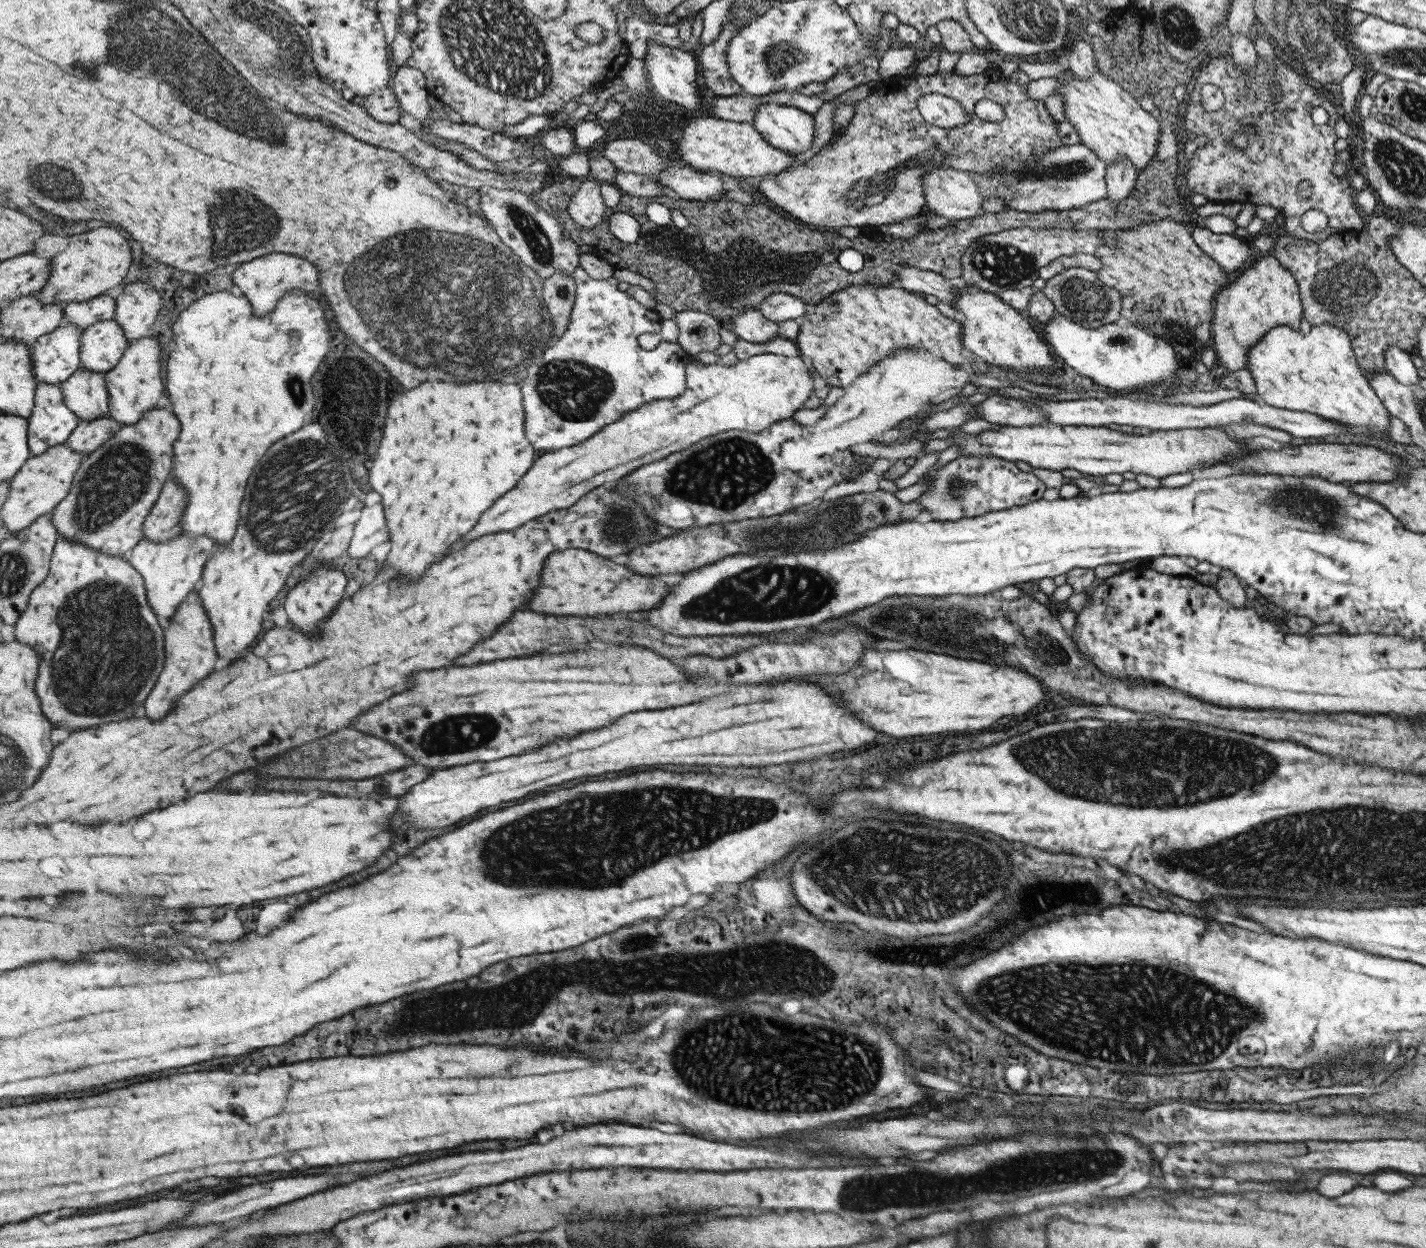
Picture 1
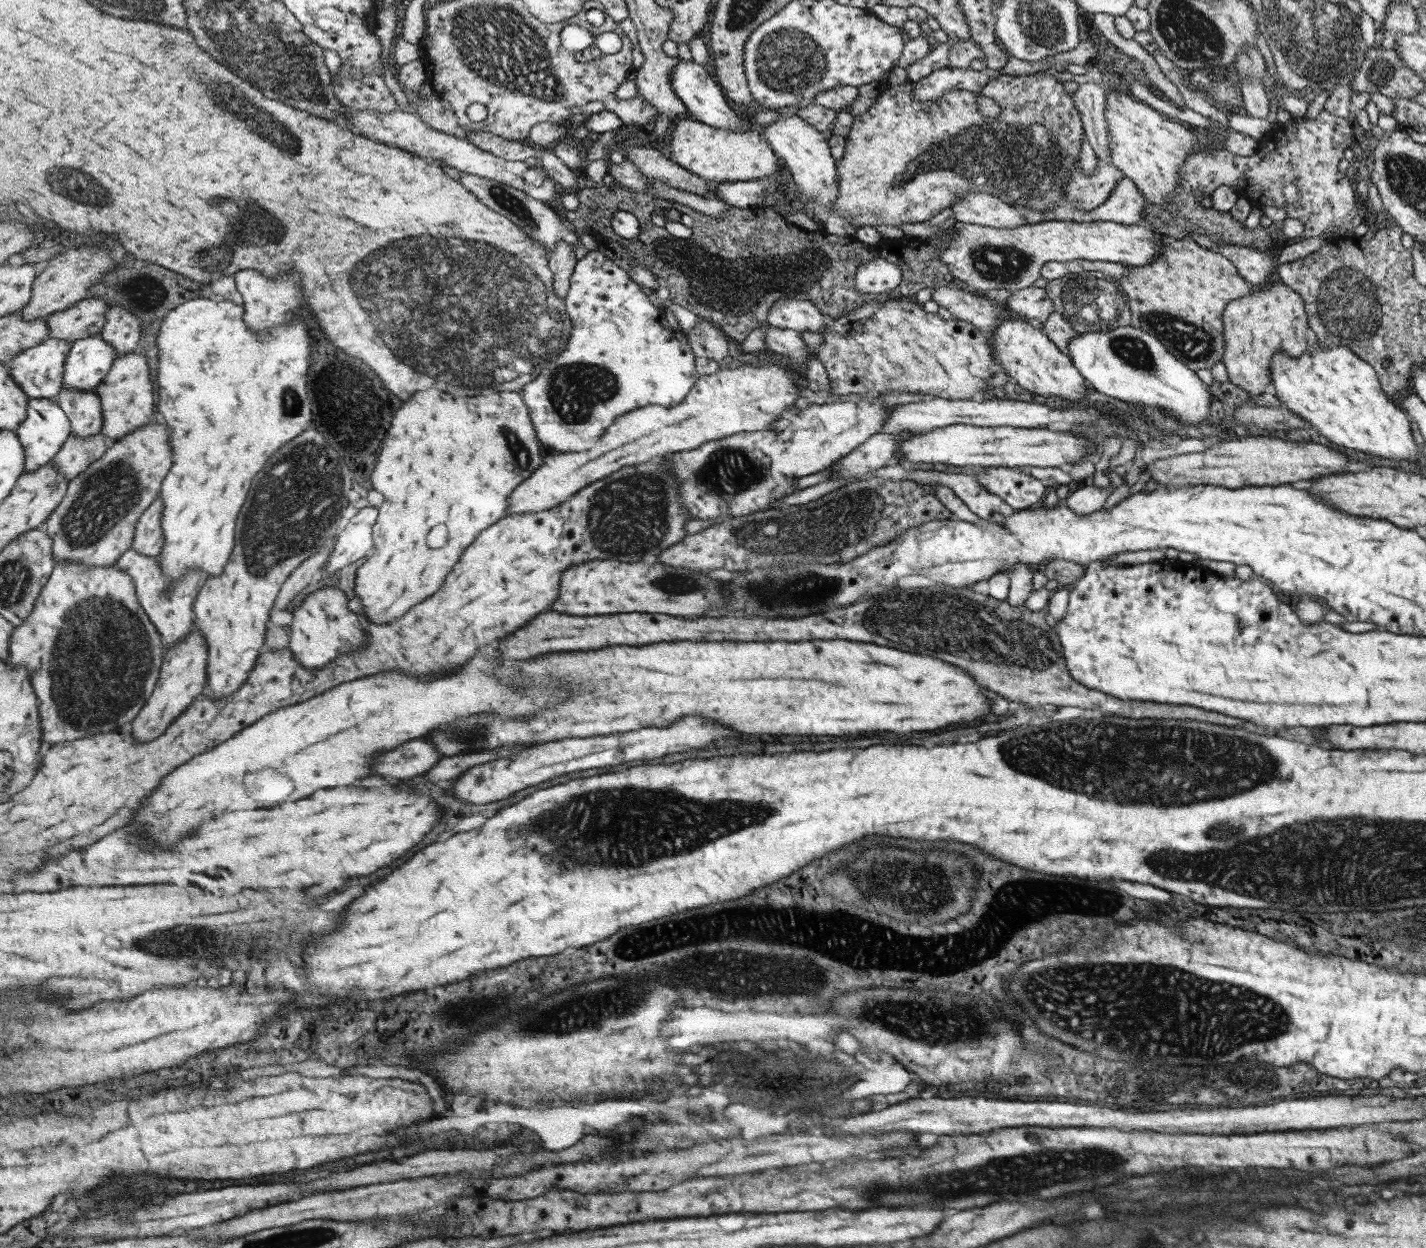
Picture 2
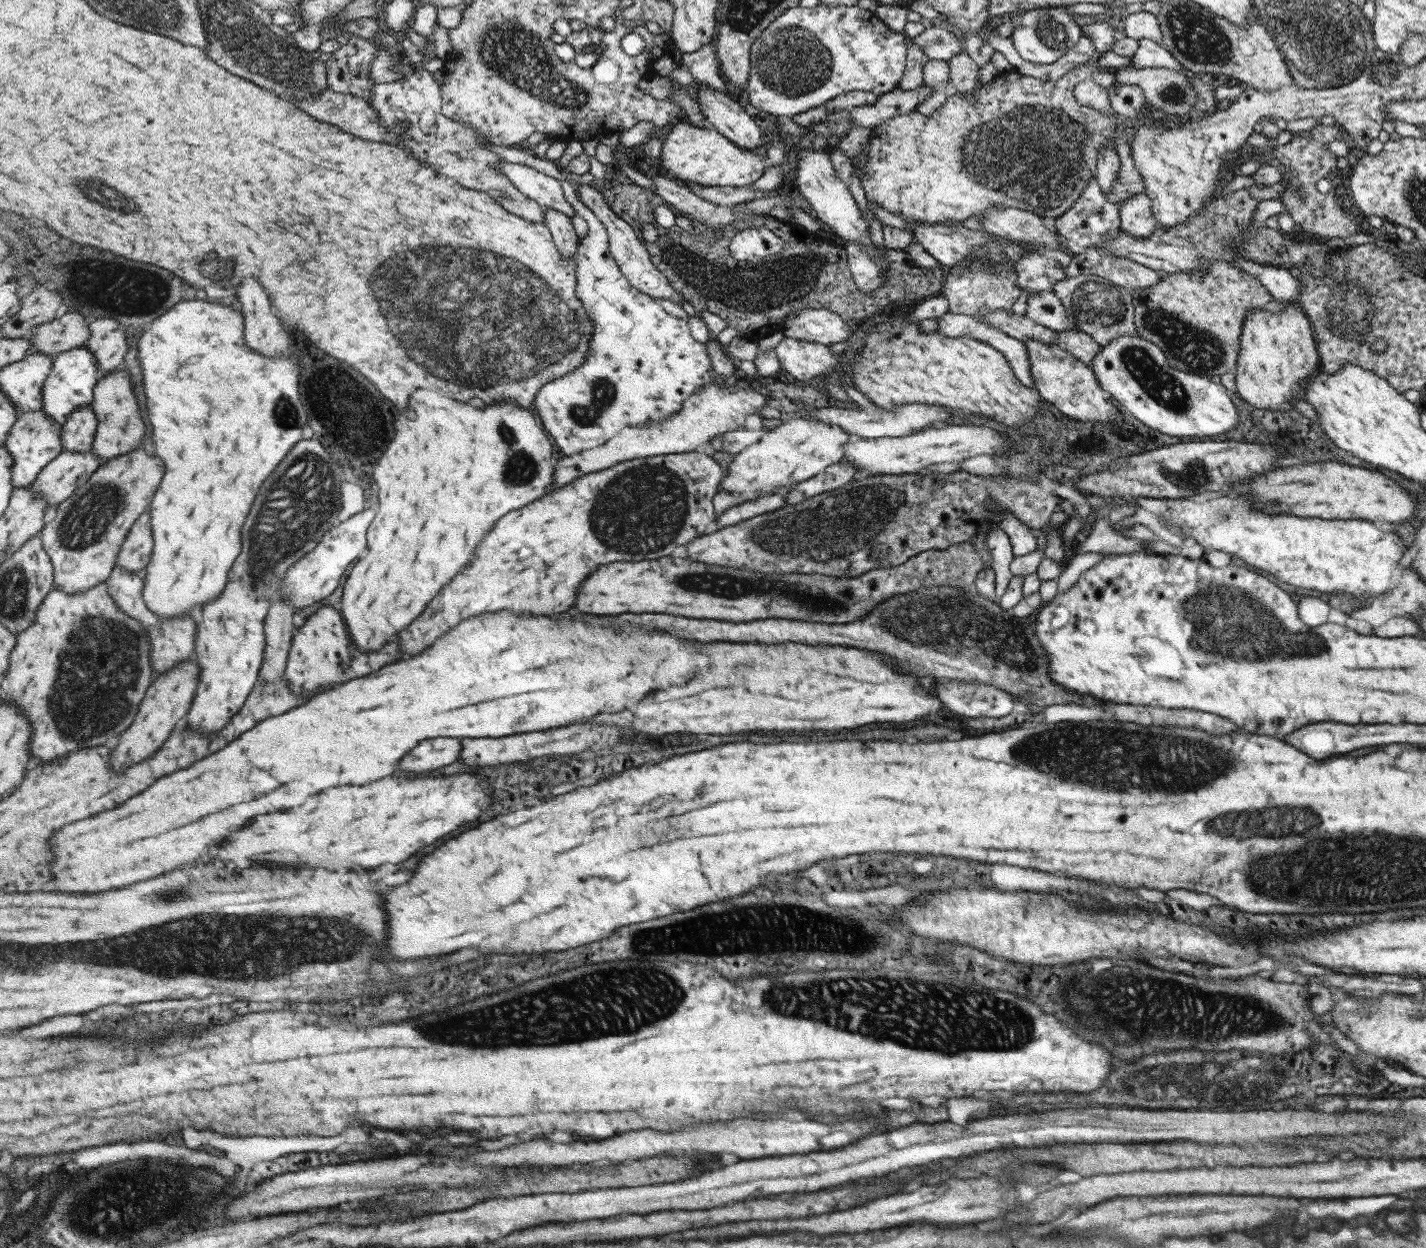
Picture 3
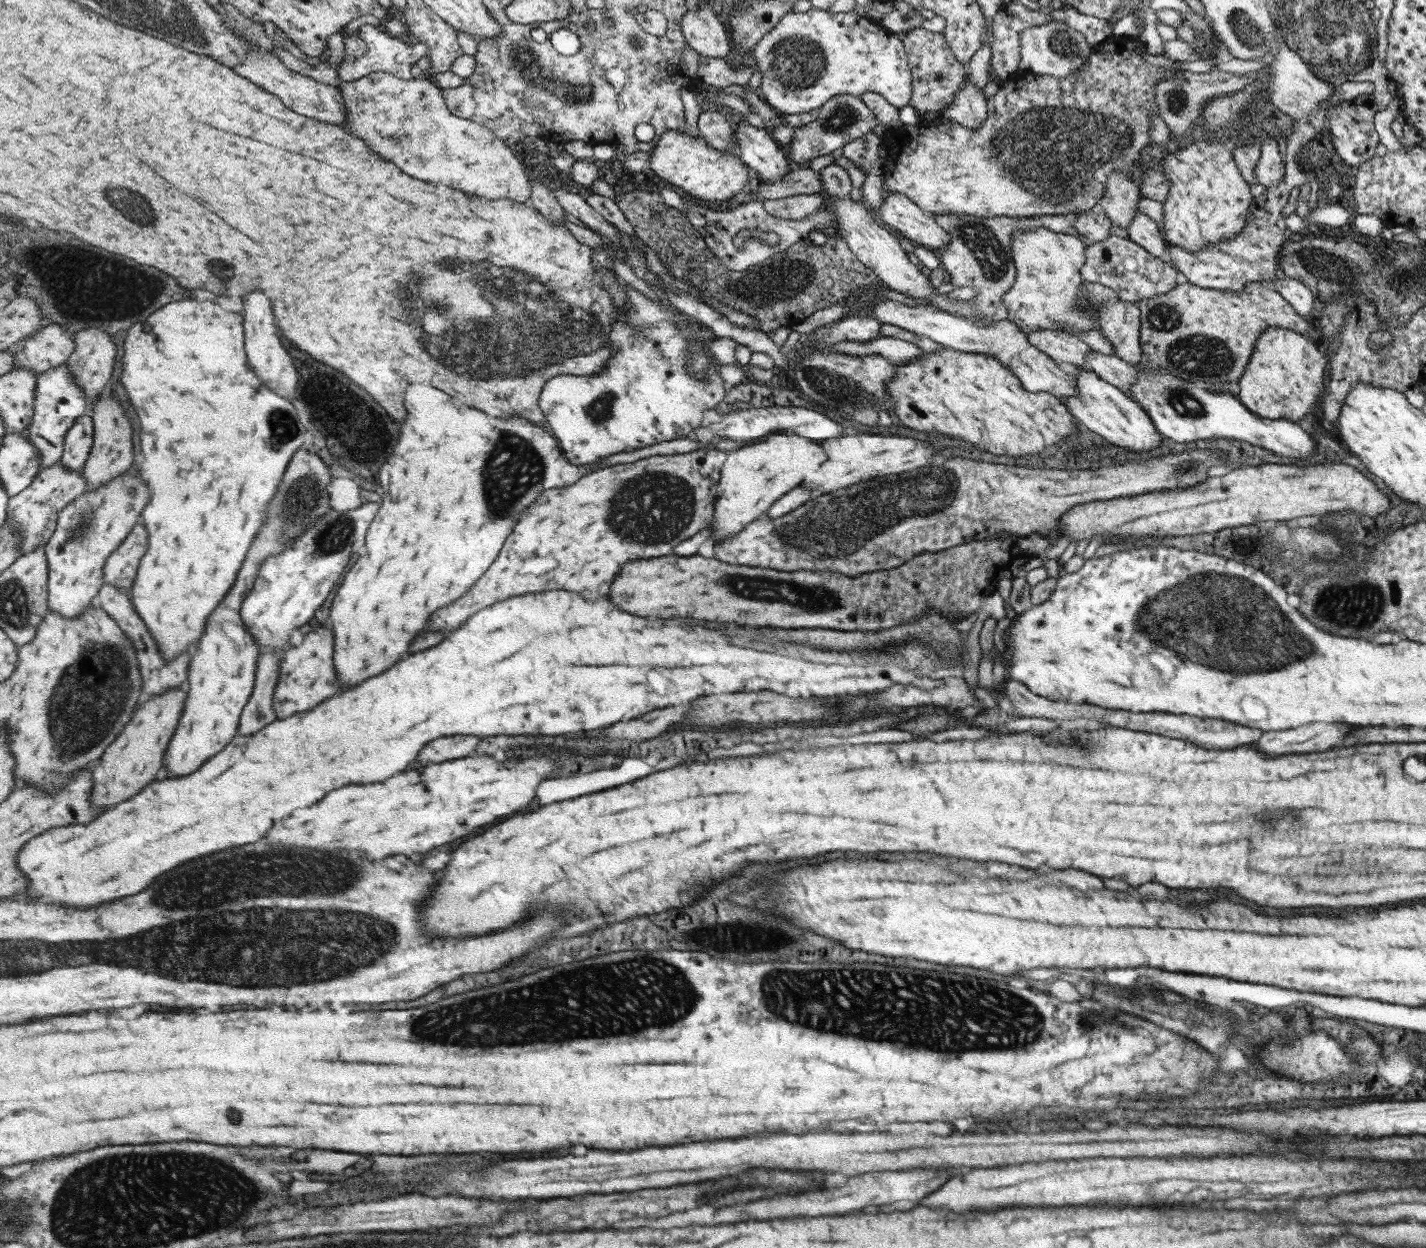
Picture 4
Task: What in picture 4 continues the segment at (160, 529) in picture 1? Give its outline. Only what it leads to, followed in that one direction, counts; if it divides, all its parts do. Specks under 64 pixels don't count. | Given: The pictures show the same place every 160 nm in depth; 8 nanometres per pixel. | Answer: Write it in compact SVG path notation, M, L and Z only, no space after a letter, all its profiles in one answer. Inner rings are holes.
M137 524L124 543L108 558L104 568L104 582L119 588L131 588L148 548L149 532L145 524Z

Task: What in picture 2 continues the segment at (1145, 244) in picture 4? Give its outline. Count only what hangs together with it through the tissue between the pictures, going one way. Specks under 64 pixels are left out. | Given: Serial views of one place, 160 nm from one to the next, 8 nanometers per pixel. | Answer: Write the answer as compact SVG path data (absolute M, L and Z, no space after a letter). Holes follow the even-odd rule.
M1128 178L1119 179L1115 186L1111 189L1109 196L1099 206L1091 210L1076 209L1067 202L1066 198L1062 198L1056 208L1051 210L1039 211L1032 208L1019 208L1023 219L1027 224L1037 223L1040 221L1075 221L1079 223L1095 222L1103 220L1105 222L1114 222L1124 225L1136 225L1143 220L1143 208L1146 204L1144 196L1140 190Z

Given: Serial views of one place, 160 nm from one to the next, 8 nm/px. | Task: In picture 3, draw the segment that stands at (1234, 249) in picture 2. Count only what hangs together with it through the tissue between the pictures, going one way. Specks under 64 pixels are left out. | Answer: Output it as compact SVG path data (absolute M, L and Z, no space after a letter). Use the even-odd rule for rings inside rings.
M1237 257L1234 264L1258 280L1262 288L1277 301L1297 304L1300 286L1292 272L1273 265L1259 264L1243 257Z

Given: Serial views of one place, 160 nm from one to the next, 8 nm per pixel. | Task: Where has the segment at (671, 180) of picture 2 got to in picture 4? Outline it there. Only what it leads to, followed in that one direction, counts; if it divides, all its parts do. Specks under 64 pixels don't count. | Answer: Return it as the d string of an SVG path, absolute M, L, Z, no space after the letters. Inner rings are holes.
M792 168L780 181L766 183L759 188L759 200L785 198L791 195L823 194L820 171L808 168Z

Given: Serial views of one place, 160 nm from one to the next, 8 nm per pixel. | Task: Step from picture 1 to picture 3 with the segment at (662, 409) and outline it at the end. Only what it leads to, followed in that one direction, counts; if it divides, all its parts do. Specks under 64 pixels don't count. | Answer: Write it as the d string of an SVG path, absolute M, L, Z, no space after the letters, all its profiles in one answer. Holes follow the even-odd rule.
M716 379L713 383L698 387L695 394L683 402L683 409L668 416L664 421L655 421L646 427L623 427L613 438L597 448L579 454L563 455L554 472L554 488L557 490L568 486L583 476L612 468L628 460L693 452L699 444L710 442L724 432L731 432L743 426L745 418L749 414L760 412L763 405L765 396L752 389L752 382L741 379L737 384L729 386Z

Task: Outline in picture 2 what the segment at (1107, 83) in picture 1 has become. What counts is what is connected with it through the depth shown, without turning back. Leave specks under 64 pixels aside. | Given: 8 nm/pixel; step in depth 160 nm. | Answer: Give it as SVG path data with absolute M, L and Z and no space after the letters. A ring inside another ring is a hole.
M1106 90L1103 116L1107 137L1109 137L1110 164L1133 182L1145 200L1166 206L1172 197L1172 190L1179 183L1184 182L1182 178L1182 164L1191 153L1195 152L1193 149L1196 147L1197 138L1193 131L1197 132L1198 129L1189 130L1188 124L1175 119L1166 119L1146 104L1133 100L1129 93L1127 96L1127 92L1116 90Z

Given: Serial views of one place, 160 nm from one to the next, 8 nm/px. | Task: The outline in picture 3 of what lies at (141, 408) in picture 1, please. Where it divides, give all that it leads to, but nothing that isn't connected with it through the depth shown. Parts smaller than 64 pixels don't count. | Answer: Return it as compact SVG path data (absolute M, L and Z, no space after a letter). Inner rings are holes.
M117 369L109 376L101 377L95 392L91 406L95 415L98 416L99 426L92 450L100 456L102 464L105 464L112 458L120 457L139 448L143 436L147 434L147 424L143 420L139 400L133 392L133 382L131 382L129 372Z

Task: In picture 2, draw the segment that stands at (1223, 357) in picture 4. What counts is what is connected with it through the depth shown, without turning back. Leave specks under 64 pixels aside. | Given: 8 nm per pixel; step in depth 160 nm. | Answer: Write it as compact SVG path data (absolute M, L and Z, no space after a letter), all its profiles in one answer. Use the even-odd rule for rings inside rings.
M1188 235L1181 239L1165 238L1158 255L1150 263L1126 265L1117 283L1125 292L1125 300L1128 300L1131 324L1157 338L1167 352L1173 352L1181 364L1193 371L1211 370L1214 364L1221 362L1225 348L1220 317L1223 307L1229 300L1247 296L1254 291L1254 287L1237 274L1229 260L1215 250L1204 249Z

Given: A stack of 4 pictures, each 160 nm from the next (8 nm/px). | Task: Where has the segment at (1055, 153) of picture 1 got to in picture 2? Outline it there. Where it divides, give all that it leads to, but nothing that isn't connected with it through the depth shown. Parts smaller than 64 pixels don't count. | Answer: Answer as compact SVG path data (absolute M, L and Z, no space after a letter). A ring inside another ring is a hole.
M1096 158L1094 171L1086 175L1079 160L1072 166L1064 184L1064 198L1076 209L1091 210L1099 206L1111 192L1119 179L1125 178L1120 170Z

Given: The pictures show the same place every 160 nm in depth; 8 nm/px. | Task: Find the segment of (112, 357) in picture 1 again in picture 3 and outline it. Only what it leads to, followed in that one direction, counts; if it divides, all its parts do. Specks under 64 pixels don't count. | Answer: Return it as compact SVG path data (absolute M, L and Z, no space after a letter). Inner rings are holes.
M81 347L59 354L53 360L53 371L44 386L43 412L47 412L63 426L69 414L92 405L100 379L99 364L95 356L89 352L89 348Z

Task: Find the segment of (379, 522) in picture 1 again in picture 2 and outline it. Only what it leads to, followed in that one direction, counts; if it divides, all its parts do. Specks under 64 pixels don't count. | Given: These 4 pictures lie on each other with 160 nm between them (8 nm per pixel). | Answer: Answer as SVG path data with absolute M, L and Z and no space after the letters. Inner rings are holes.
M362 505L351 520L339 534L334 551L326 564L324 578L328 574L340 571L349 564L369 556L369 552L376 548L374 527L380 516L380 507Z

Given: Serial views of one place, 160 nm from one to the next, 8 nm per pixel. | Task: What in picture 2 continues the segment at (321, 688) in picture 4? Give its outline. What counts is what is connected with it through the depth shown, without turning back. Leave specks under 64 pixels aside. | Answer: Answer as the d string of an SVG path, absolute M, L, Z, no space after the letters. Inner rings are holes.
M323 587L308 594L302 603L292 612L291 648L297 652L297 658L308 669L318 669L339 658L341 654L355 652L365 644L365 626L359 622L359 616L351 612L349 598L343 590L335 587Z

